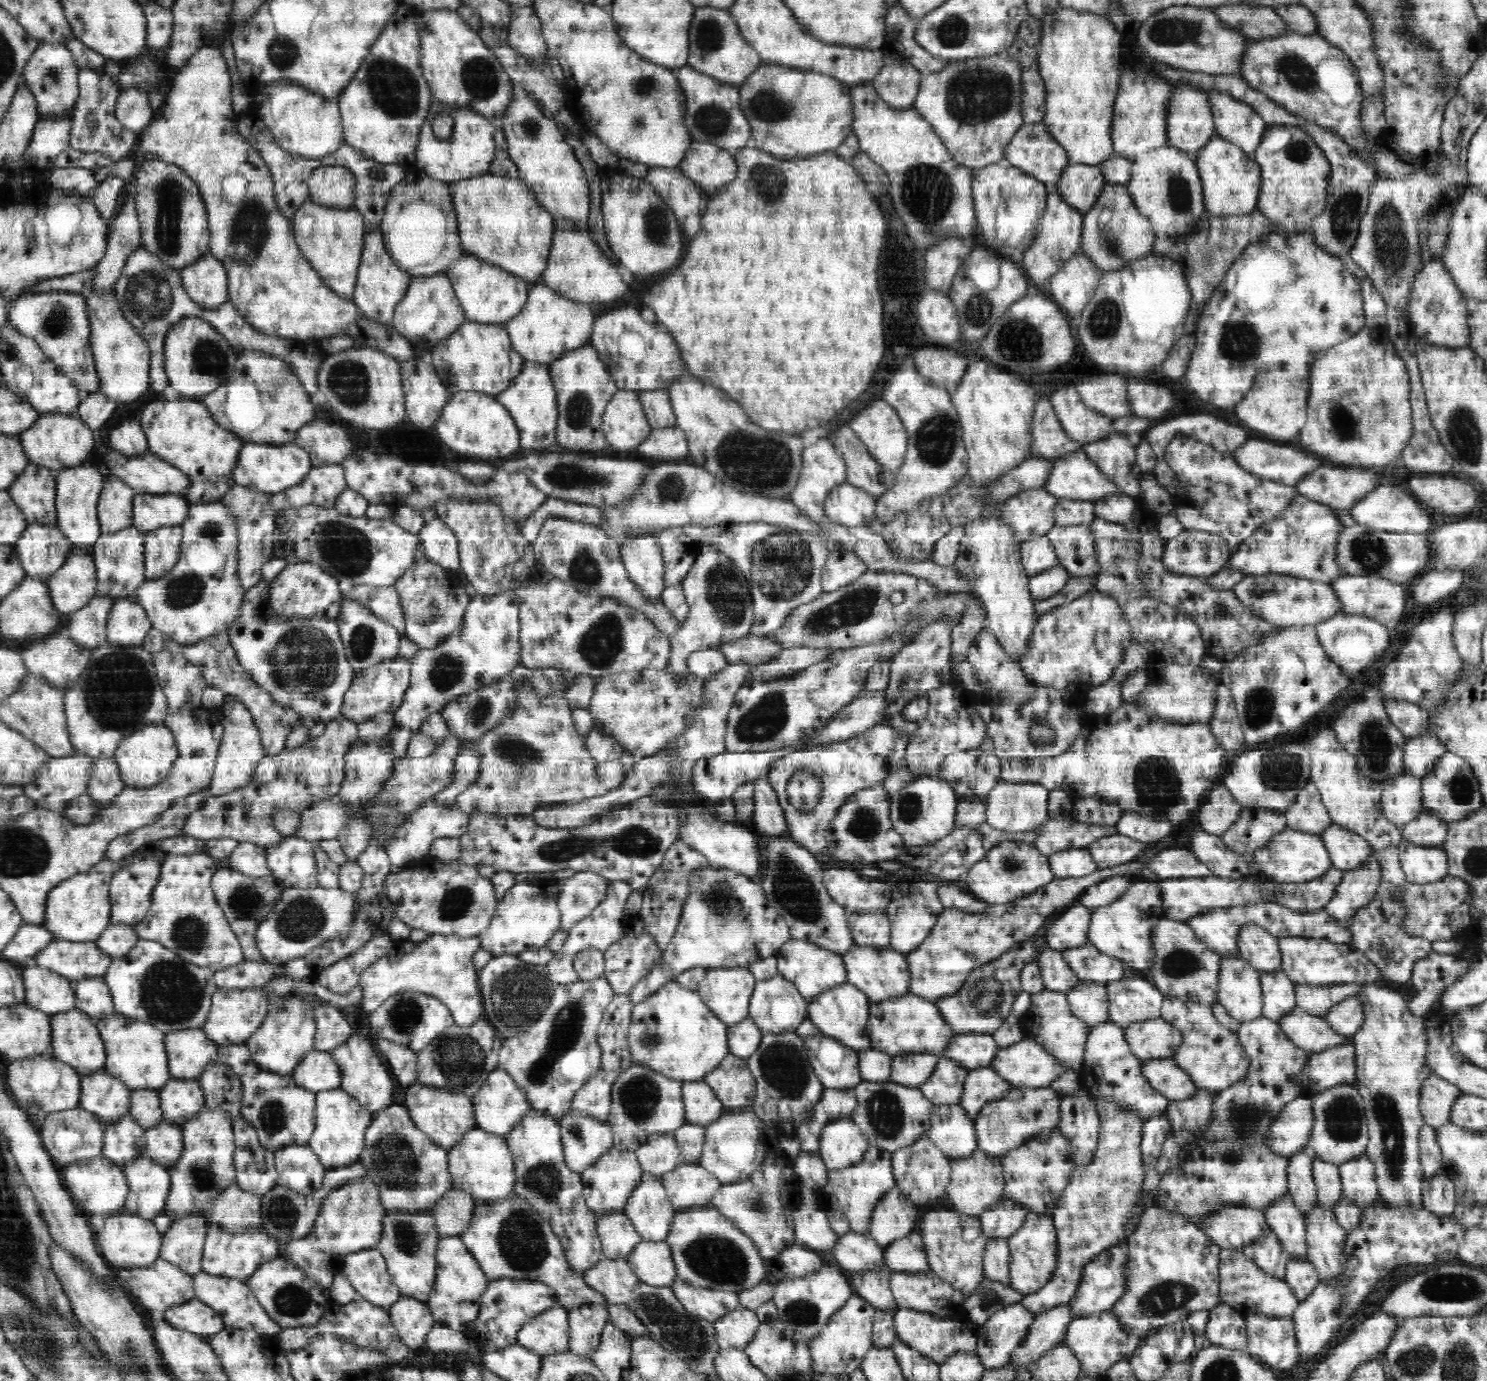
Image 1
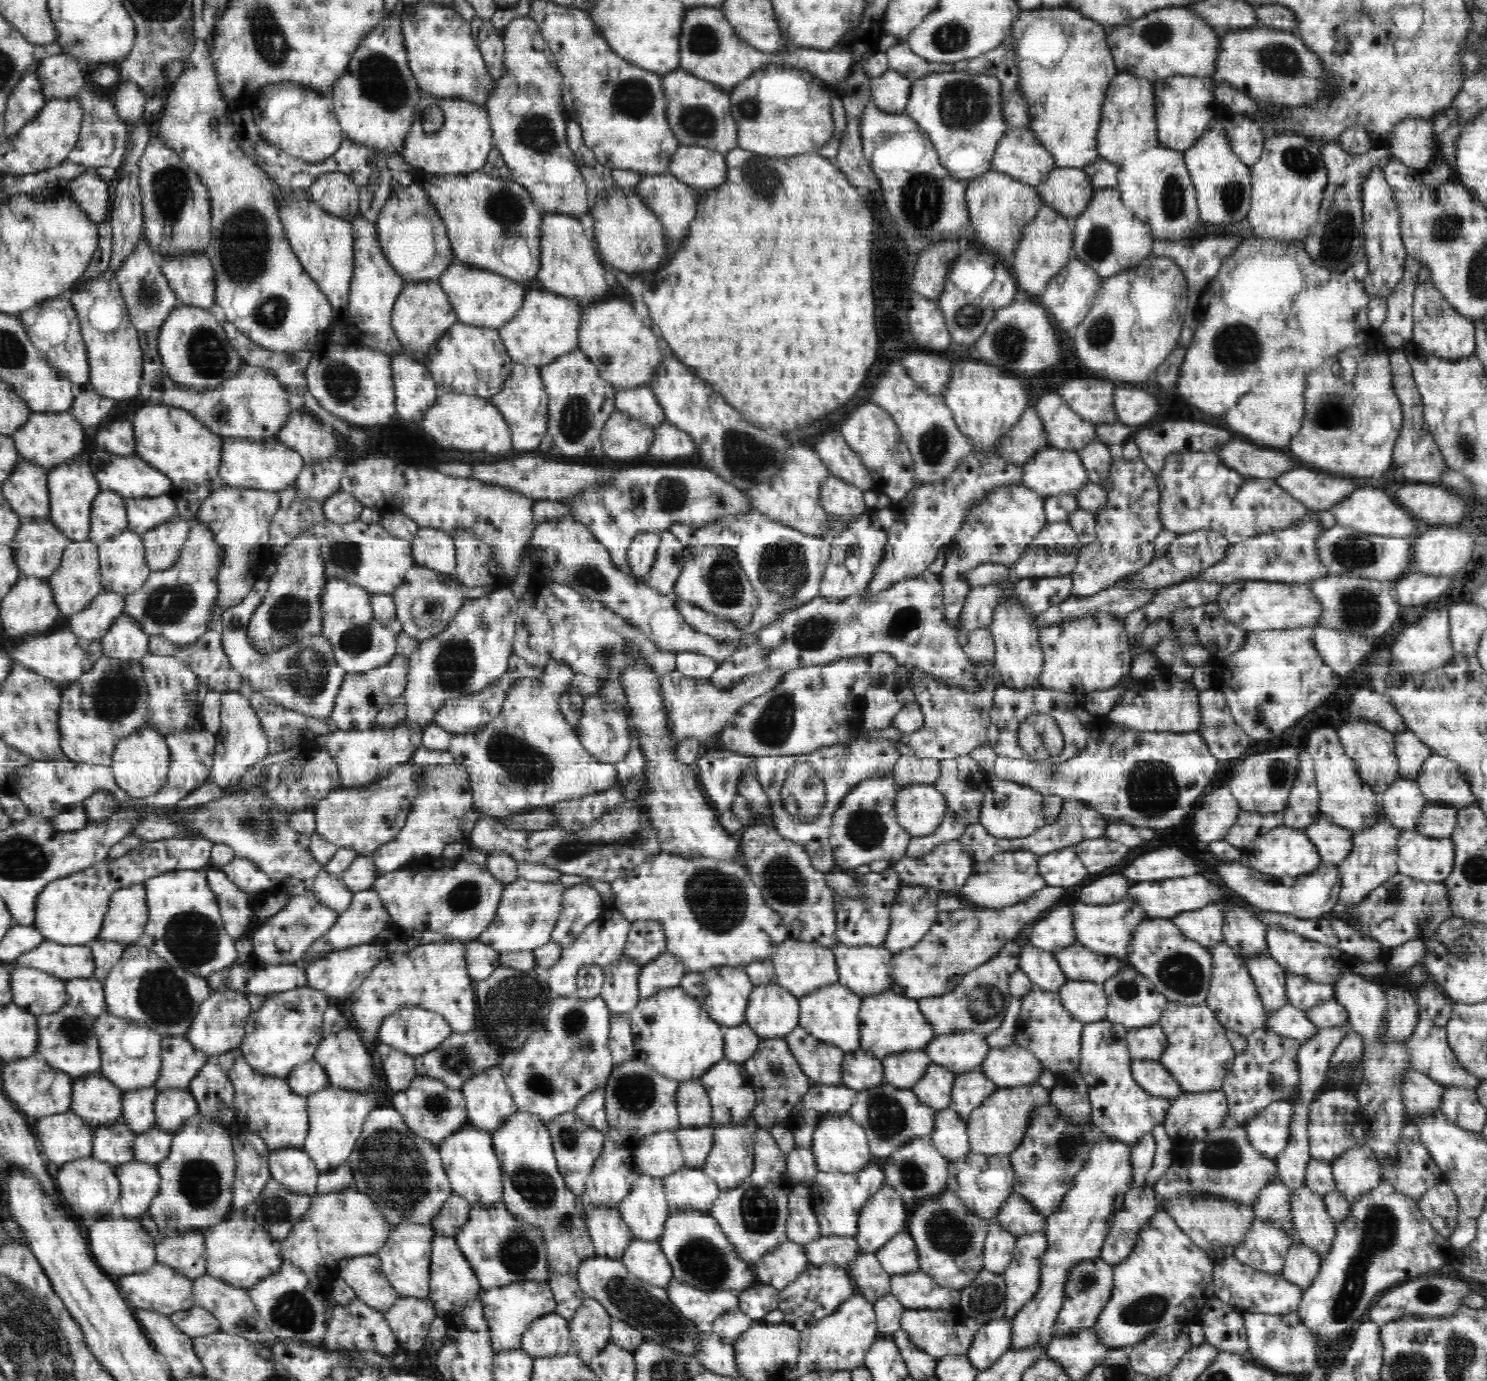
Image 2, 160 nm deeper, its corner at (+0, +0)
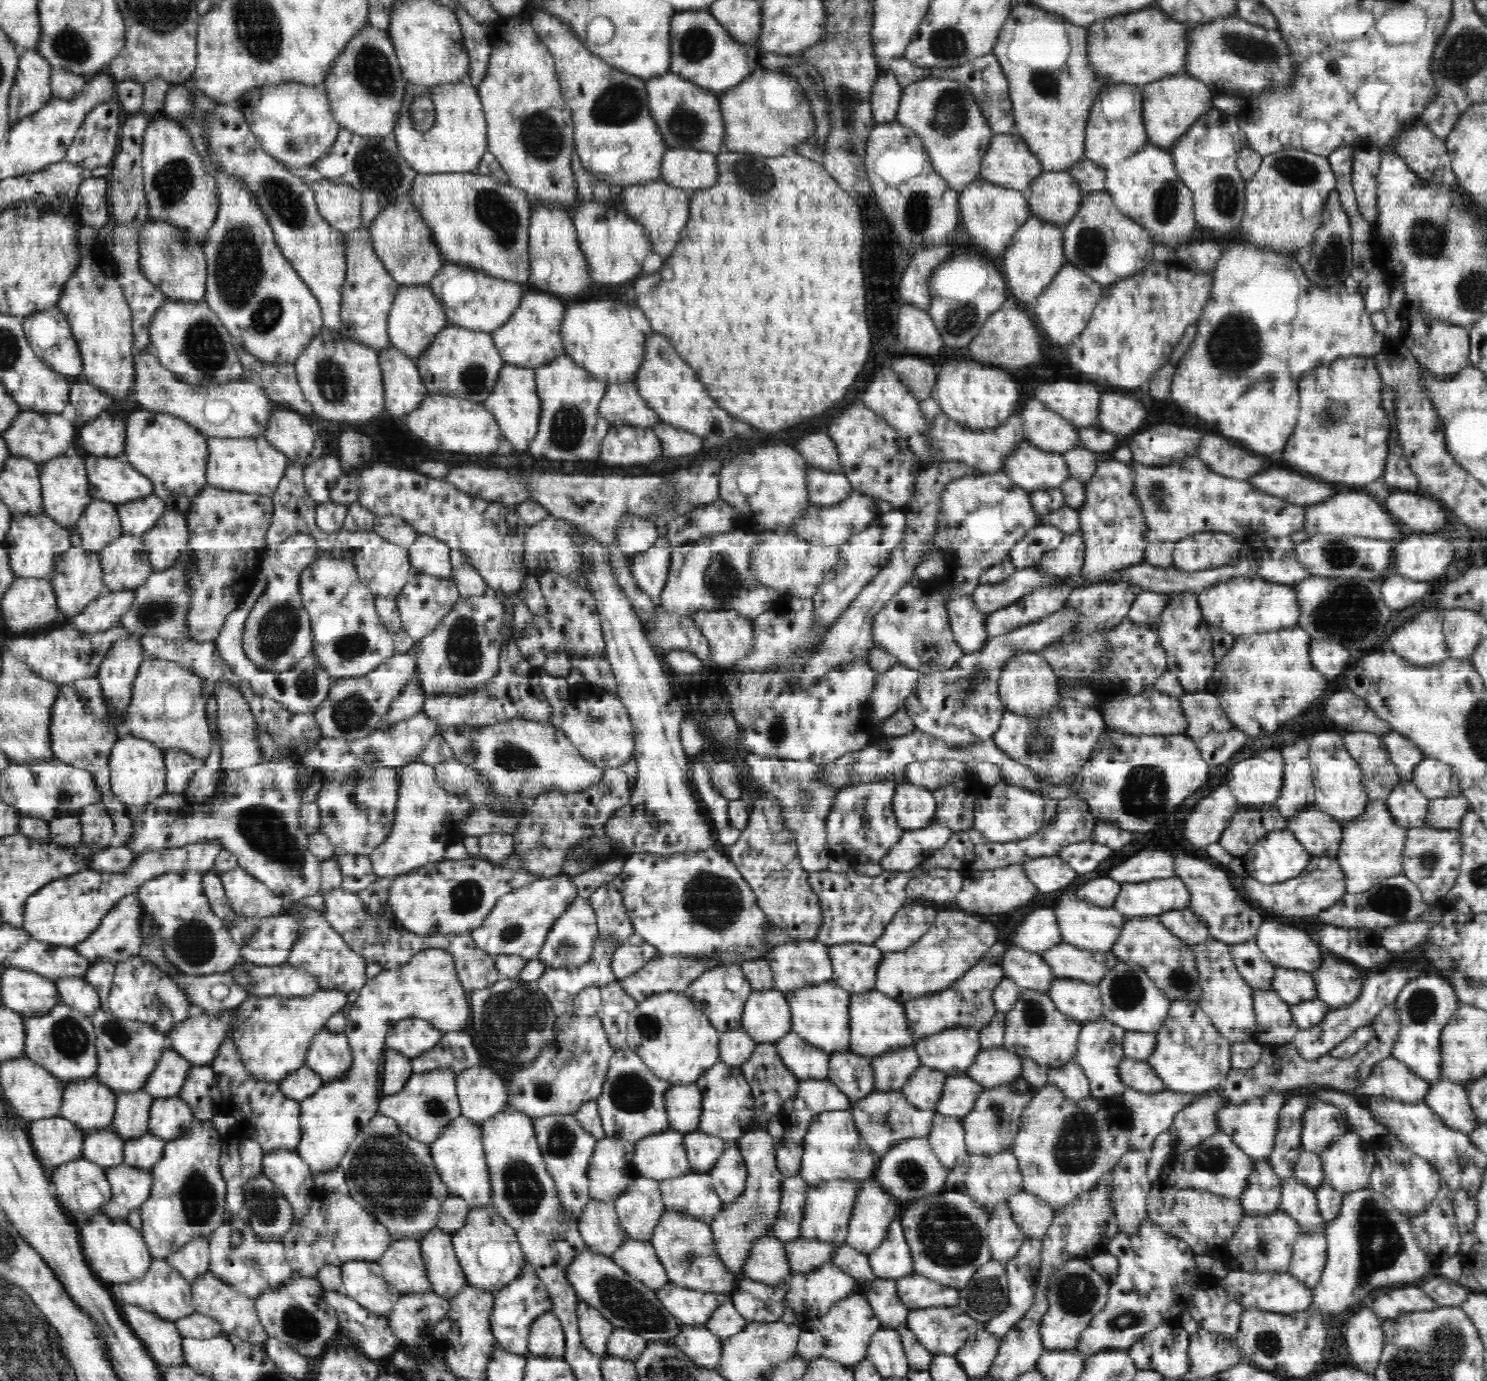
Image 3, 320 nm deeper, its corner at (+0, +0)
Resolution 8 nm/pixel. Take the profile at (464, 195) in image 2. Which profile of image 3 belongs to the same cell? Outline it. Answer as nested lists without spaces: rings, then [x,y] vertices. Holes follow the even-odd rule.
[[[470,172],[419,173],[408,193],[421,219],[431,230],[445,262],[513,283],[528,282],[532,202],[527,199],[526,191],[508,182]]]

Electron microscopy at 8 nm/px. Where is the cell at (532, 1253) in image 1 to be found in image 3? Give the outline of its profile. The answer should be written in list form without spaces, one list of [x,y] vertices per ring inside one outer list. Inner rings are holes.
[[[491,1205],[472,1207],[464,1226],[452,1233],[451,1241],[468,1285],[494,1292],[512,1280],[518,1279],[522,1274],[521,1270],[529,1266],[515,1230],[506,1224]]]

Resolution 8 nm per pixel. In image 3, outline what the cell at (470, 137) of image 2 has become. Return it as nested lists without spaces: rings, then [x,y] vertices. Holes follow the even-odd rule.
[[[408,82],[405,95],[402,110],[397,116],[392,133],[399,152],[410,168],[426,175],[475,172],[488,146],[487,122],[477,90],[468,82],[448,83],[436,87]],[[420,96],[432,100],[436,113],[432,128],[416,132],[412,127],[413,124],[410,124],[410,115],[406,112],[409,112],[412,102]]]

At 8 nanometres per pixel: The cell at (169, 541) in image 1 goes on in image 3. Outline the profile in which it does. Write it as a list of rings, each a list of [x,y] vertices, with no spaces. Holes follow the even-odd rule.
[[[166,509],[150,531],[140,536],[154,571],[176,565],[189,544],[190,533],[182,513]]]

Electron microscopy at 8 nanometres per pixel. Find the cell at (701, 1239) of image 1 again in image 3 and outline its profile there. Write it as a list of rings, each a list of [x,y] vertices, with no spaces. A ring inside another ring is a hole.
[[[666,1211],[649,1240],[664,1265],[667,1278],[675,1285],[702,1292],[730,1294],[737,1286],[740,1275],[730,1272],[718,1258],[711,1231],[711,1225],[694,1216]]]

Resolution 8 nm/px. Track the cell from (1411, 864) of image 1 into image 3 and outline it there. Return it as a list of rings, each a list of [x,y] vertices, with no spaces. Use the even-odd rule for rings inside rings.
[[[1409,828],[1402,855],[1403,873],[1416,885],[1428,904],[1437,904],[1454,886],[1462,858],[1458,829]]]

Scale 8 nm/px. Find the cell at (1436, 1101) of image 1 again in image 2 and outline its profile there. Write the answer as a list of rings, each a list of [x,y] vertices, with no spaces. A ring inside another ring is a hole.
[[[1413,1069],[1404,1074],[1404,1079],[1401,1086],[1402,1102],[1409,1118],[1439,1110],[1444,1085]]]

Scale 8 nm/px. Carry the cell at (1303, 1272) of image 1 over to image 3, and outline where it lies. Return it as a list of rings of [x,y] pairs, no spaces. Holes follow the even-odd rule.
[[[1326,1226],[1320,1231],[1301,1234],[1294,1243],[1288,1272],[1311,1289],[1319,1284],[1326,1264]]]

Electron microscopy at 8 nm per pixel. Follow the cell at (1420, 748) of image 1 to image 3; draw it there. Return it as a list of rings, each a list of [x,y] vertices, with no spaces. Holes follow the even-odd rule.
[[[1390,731],[1381,735],[1390,760],[1397,766],[1400,781],[1408,783],[1412,780],[1414,769],[1426,756],[1409,738],[1399,732]]]

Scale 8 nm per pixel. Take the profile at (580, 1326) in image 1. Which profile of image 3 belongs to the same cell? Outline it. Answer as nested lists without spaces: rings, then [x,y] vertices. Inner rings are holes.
[[[587,1302],[577,1304],[577,1319],[582,1343],[588,1352],[601,1357],[606,1356],[607,1344],[613,1332],[613,1324]]]

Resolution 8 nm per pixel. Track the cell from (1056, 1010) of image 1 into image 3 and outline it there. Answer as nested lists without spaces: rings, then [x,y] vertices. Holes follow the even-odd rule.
[[[1023,989],[1018,1002],[1006,1013],[1002,1048],[1022,1058],[1031,1058],[1040,1066],[1060,1068],[1075,1059],[1082,1026],[1083,1023],[1071,1020],[1070,1016],[1058,1011],[1046,992]]]

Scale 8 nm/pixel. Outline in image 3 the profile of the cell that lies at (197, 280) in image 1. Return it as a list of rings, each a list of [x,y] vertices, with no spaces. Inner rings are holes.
[[[149,218],[140,224],[139,269],[152,284],[155,284],[172,301],[197,303],[205,298],[207,287],[207,262],[203,247],[195,244],[180,244],[182,232],[170,226],[166,220]]]

